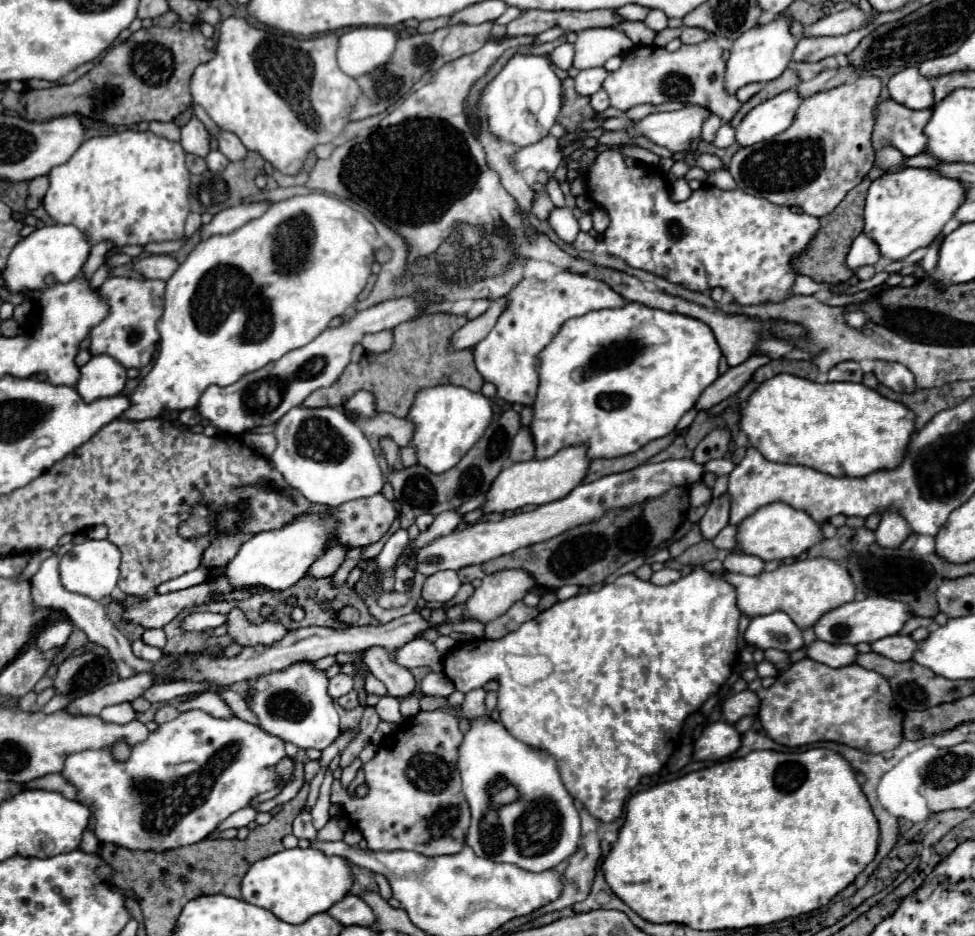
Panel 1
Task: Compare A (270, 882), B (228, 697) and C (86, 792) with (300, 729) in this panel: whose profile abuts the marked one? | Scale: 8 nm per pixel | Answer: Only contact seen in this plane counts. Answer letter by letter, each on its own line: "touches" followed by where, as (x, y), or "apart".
A: apart
B: touches (252, 712)
C: touches (269, 733)

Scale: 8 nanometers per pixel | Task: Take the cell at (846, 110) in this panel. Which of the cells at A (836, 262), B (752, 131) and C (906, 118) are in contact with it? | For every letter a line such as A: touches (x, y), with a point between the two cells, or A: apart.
A: touches (842, 198)
B: touches (778, 132)
C: touches (873, 127)

